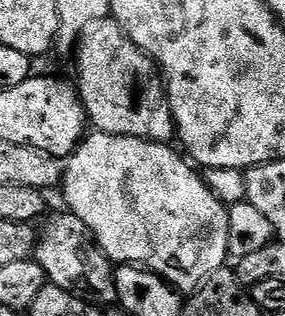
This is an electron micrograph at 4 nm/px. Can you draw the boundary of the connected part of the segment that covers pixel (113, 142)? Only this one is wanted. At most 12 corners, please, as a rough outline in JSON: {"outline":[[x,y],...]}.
{"outline":[[89,134],[62,192],[117,264],[195,293],[228,207],[181,152]]}

